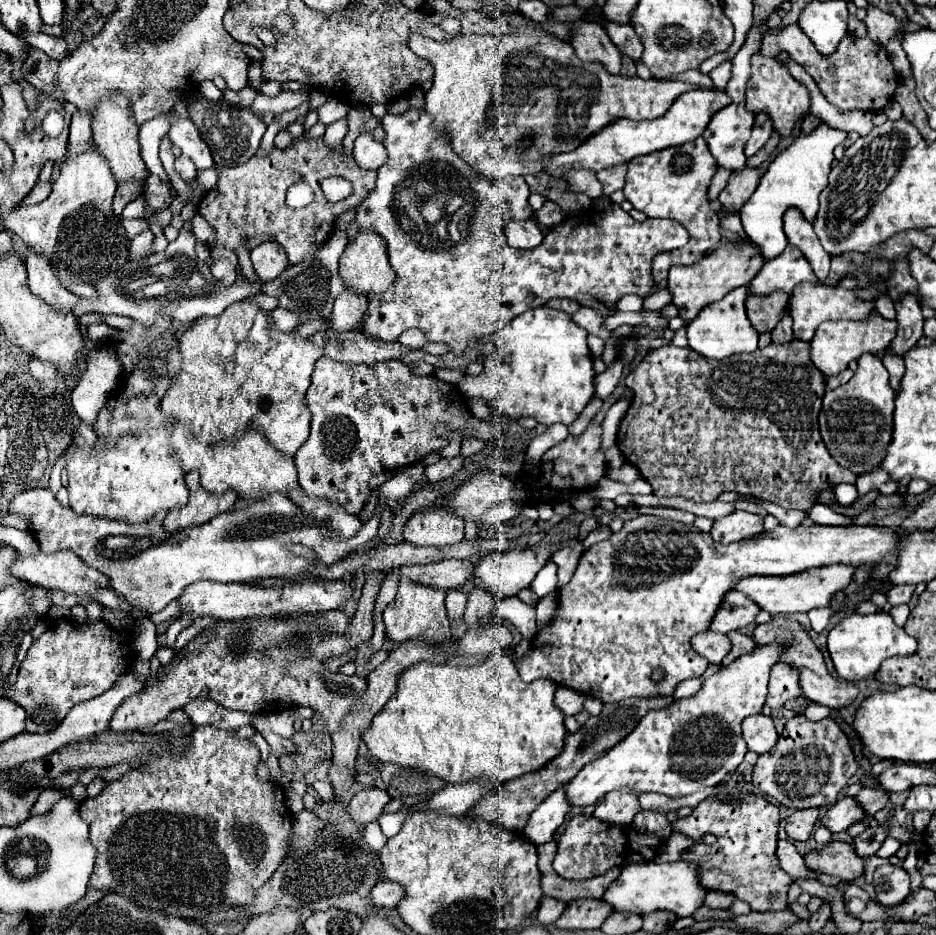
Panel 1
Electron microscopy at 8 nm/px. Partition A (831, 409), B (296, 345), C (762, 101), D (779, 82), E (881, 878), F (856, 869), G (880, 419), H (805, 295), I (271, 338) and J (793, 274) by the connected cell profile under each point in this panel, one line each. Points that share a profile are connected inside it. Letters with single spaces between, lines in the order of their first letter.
A G
B I
C D
E
F
H
J

